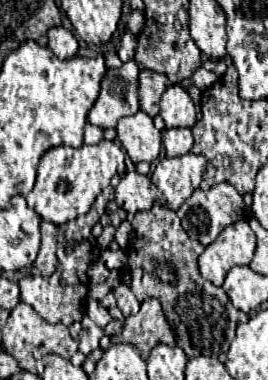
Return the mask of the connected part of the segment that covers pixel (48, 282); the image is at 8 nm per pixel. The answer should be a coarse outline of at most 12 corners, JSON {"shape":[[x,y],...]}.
{"shape":[[97,215],[61,225],[59,273],[19,281],[47,323],[83,319]]}

